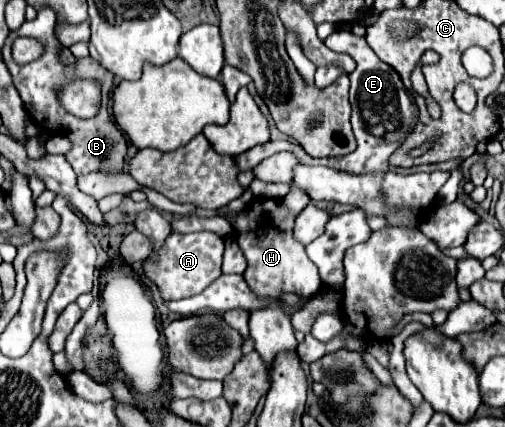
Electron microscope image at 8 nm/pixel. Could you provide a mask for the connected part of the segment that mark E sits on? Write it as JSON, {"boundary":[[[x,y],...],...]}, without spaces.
{"boundary":[[[348,29],[334,31],[326,41],[326,47],[336,51],[336,53],[348,53],[352,59],[358,63],[356,69],[350,73],[350,105],[352,105],[352,129],[356,135],[356,151],[342,155],[342,157],[328,157],[328,159],[314,159],[310,157],[296,141],[268,141],[264,145],[252,147],[250,151],[242,153],[236,157],[238,167],[244,169],[254,169],[262,159],[270,157],[276,151],[292,151],[300,163],[304,165],[326,165],[334,169],[342,169],[348,173],[370,173],[370,171],[388,171],[394,169],[388,159],[390,155],[398,149],[398,121],[418,121],[418,109],[414,103],[412,93],[402,85],[400,75],[386,65],[384,61],[378,59],[378,55],[370,49],[364,37],[354,35]]]}

